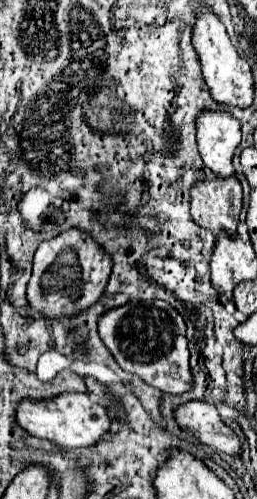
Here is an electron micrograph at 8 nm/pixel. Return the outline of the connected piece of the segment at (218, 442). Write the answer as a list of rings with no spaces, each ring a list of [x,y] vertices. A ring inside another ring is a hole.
[[[187,403],[177,407],[175,419],[183,431],[199,439],[203,445],[227,455],[241,455],[239,437],[221,421],[217,407],[209,403]]]

